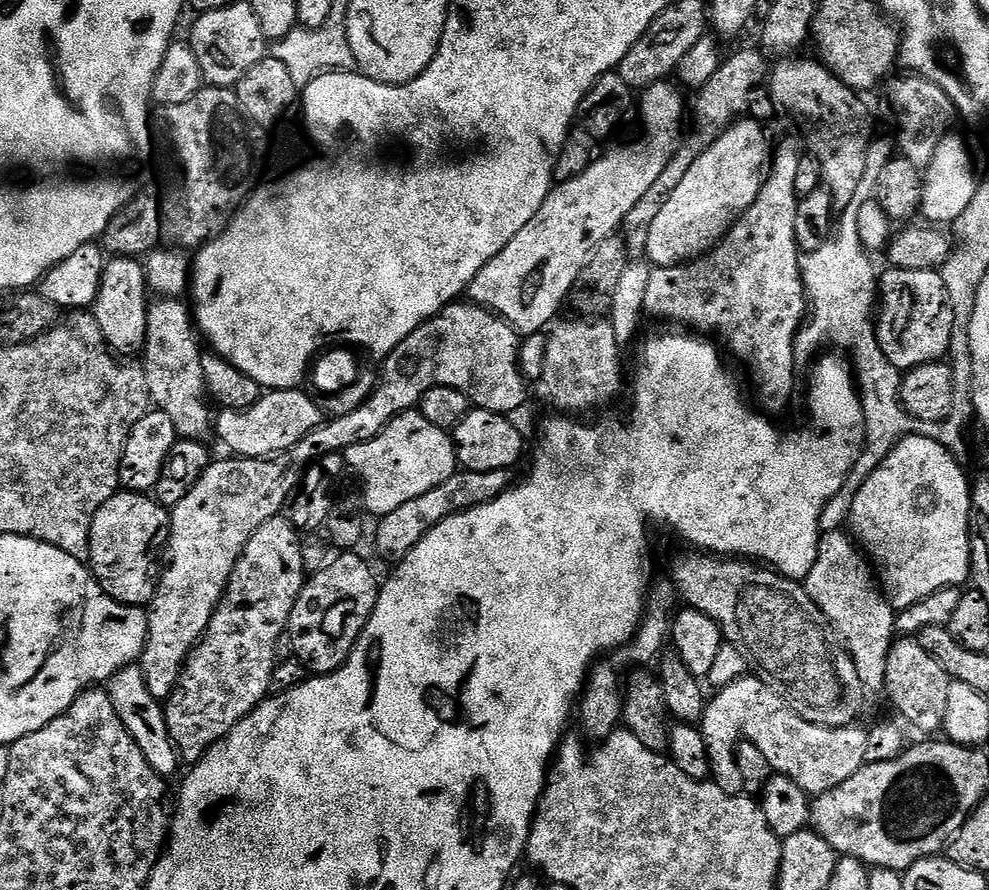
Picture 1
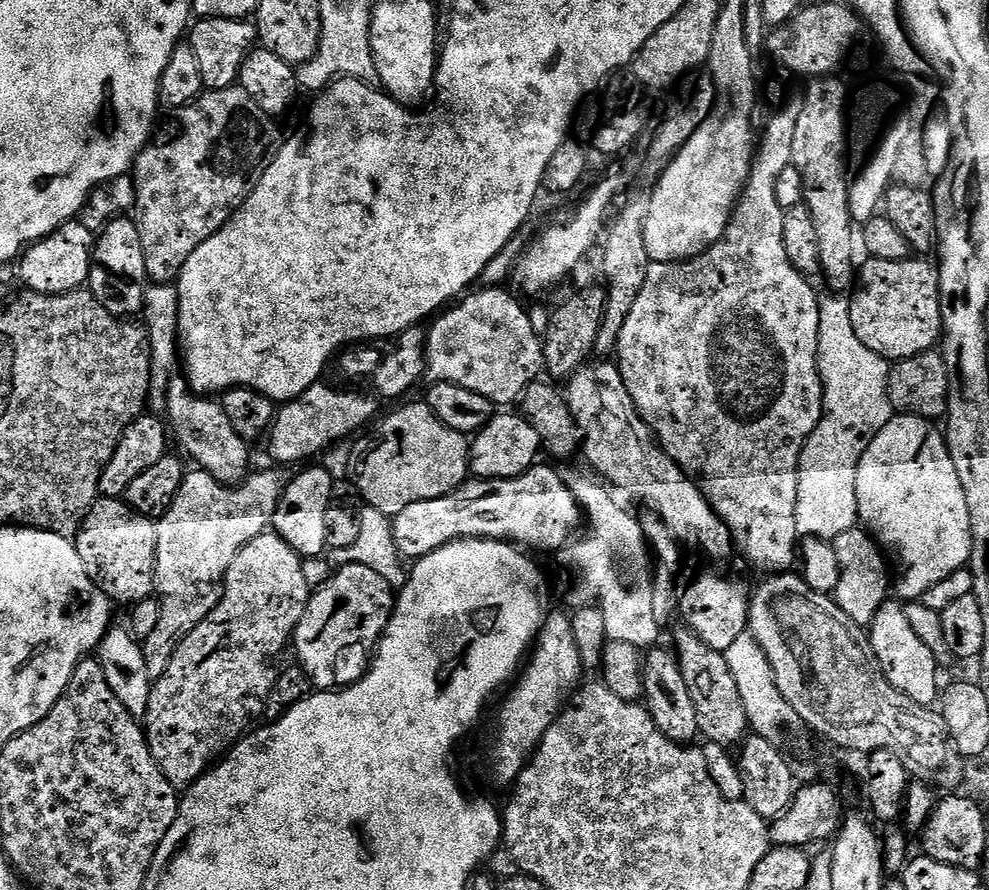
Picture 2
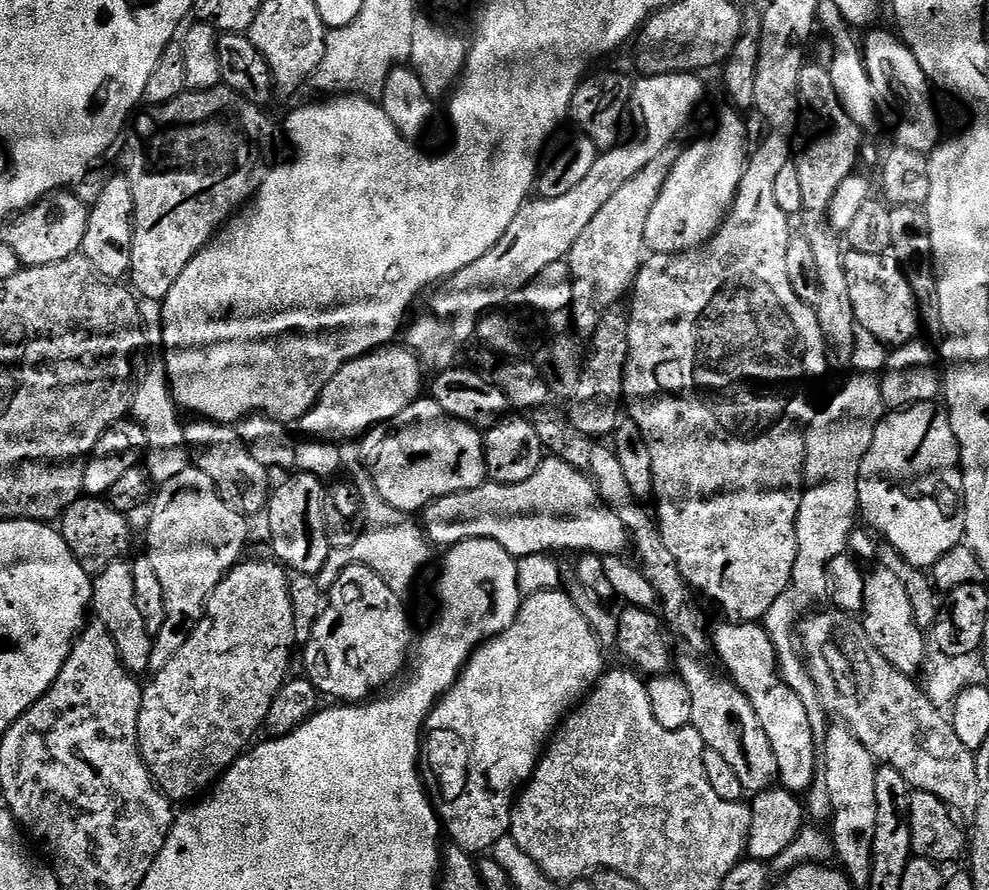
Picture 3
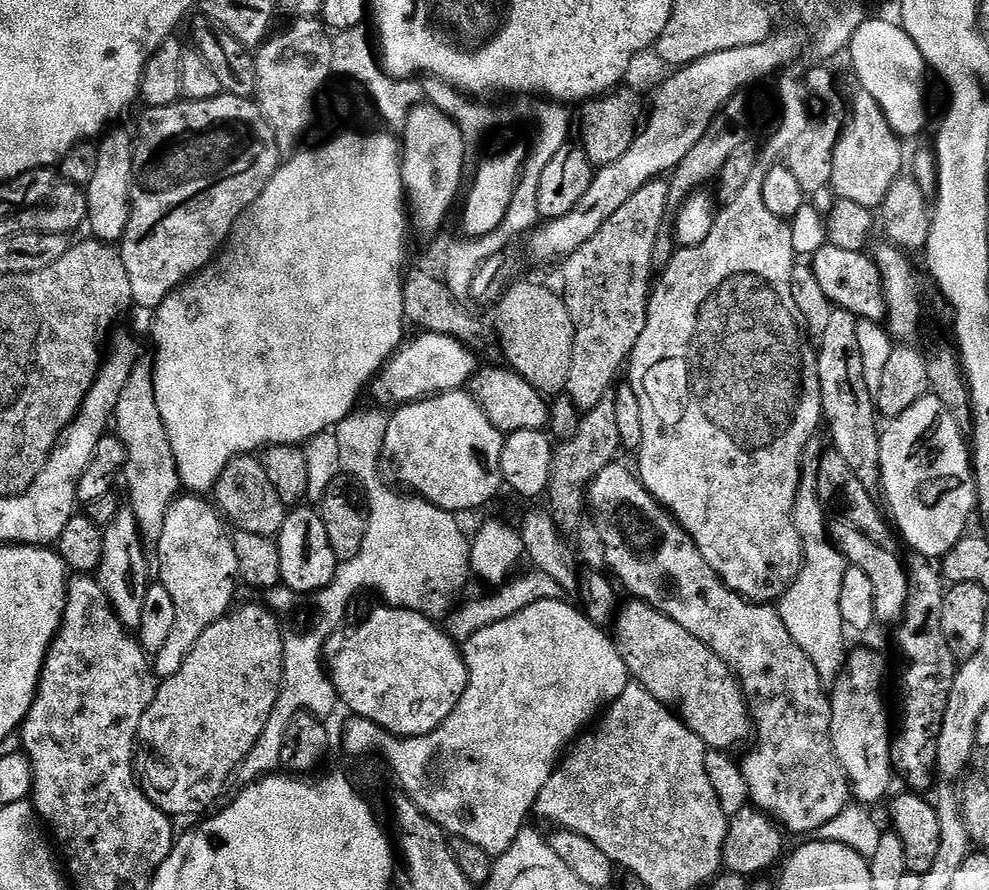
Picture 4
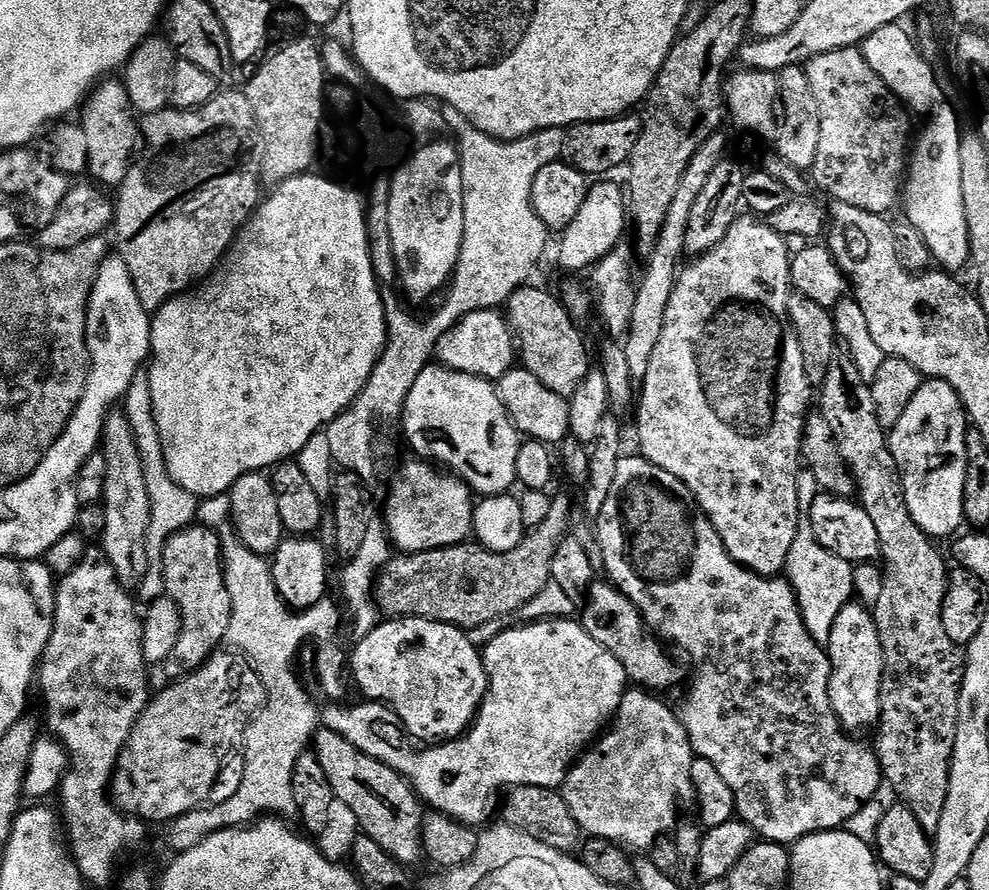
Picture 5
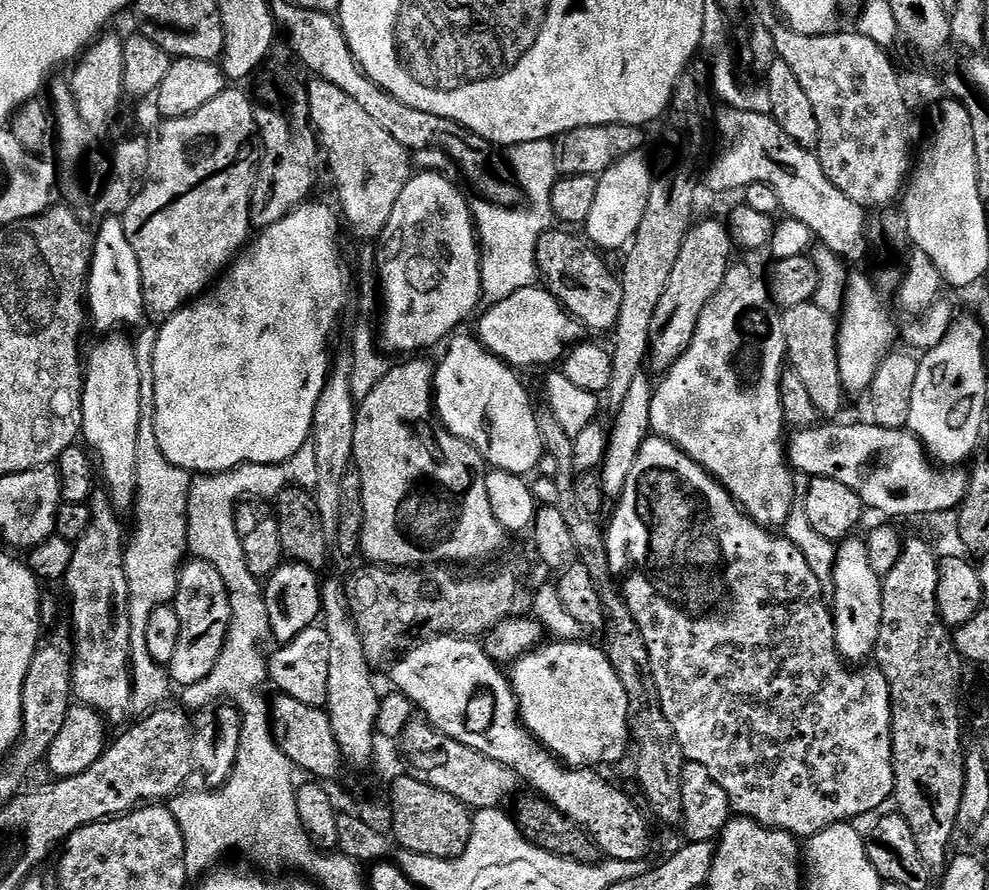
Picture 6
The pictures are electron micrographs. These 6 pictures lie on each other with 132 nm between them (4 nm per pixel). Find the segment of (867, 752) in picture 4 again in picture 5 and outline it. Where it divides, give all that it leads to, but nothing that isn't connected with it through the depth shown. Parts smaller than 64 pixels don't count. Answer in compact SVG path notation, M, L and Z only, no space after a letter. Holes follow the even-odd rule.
M849 601L838 614L834 627L830 630L830 638L826 645L828 661L832 667L830 674L830 706L832 712L840 719L840 726L848 734L860 734L867 728L875 729L880 723L880 691L884 677L884 655L882 654L882 638L878 634L875 615L869 607Z

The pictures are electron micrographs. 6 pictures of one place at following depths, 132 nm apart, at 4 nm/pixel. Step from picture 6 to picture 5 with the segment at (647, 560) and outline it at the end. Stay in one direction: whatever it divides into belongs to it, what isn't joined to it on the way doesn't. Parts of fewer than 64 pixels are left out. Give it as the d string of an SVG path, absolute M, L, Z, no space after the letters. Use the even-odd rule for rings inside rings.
M624 454L621 457L609 497L606 498L606 504L602 506L599 519L594 524L596 537L602 546L607 579L615 584L619 592L626 594L630 602L634 602L634 606L642 614L645 625L659 639L665 642L673 640L692 659L696 673L692 676L688 697L681 702L680 708L678 707L680 724L690 738L693 753L701 760L714 762L714 767L718 770L718 774L722 774L726 786L734 790L736 816L745 824L749 824L761 841L785 846L791 846L802 837L815 832L843 829L847 821L877 795L876 791L879 790L880 784L882 788L882 769L876 753L869 745L867 748L866 745L856 741L859 739L846 734L840 726L840 719L833 714L828 689L832 667L828 661L825 645L814 642L810 630L806 630L806 622L802 622L796 595L787 579L780 576L760 576L757 572L751 572L749 568L743 568L734 558L730 558L718 530L714 530L714 526L703 512L690 506L688 495L688 488L678 478L674 478L674 474L666 474L666 470L654 466L643 456Z

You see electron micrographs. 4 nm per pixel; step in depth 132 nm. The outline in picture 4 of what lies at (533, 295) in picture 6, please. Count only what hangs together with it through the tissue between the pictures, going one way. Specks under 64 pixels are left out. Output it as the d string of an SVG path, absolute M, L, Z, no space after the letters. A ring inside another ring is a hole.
M420 332L412 341L401 343L388 363L376 373L370 385L370 393L377 405L399 406L413 404L428 396L439 396L442 392L458 392L467 385L469 378L478 370L477 353L458 338L446 334Z

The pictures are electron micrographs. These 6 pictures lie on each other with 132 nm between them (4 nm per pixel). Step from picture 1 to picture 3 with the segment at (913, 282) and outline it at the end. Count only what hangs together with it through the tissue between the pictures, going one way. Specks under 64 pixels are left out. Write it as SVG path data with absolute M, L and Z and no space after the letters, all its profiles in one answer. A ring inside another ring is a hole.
M851 250L844 253L846 283L854 306L854 318L861 333L867 334L889 349L901 348L917 339L921 331L920 314L916 310L914 290L906 282L906 274L890 254L858 254Z

